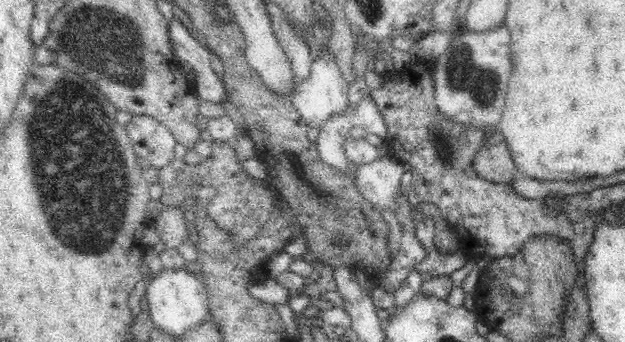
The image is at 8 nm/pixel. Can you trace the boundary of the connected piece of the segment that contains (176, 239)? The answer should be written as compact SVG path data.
M165 206L160 211L160 216L152 220L156 227L156 233L160 241L166 245L166 249L178 251L183 242L188 242L189 232L187 222L179 207Z

